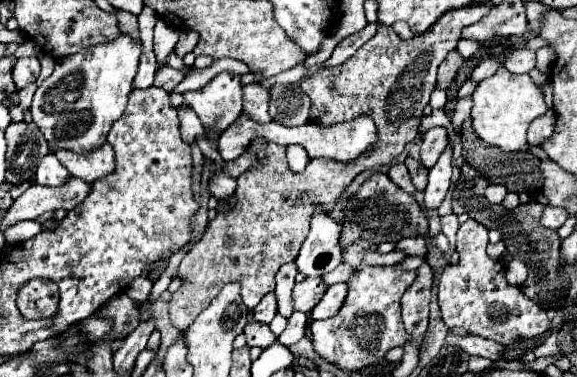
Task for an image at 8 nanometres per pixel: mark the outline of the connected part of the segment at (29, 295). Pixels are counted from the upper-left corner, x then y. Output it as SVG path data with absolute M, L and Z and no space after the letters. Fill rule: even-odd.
M49 279L27 281L17 293L17 307L27 319L47 319L57 313L59 293L57 283Z

